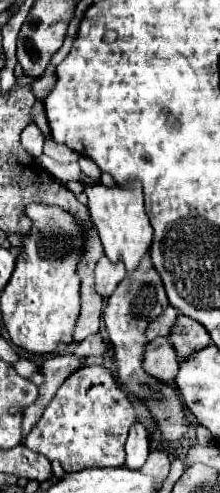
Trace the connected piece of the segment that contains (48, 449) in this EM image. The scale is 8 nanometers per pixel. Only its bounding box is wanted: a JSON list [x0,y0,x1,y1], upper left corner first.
[24,365,136,473]

